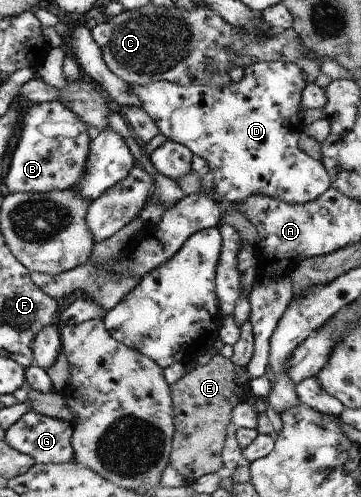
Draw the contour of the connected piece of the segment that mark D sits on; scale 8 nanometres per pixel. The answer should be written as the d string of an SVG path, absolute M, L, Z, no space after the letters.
M258 61L254 64L248 65L244 69L243 75L239 81L231 80L228 84L220 88L211 87L210 85L193 85L181 86L178 83L168 82L167 80L159 80L158 82L151 82L144 86L138 84L131 84L130 90L140 97L142 108L153 118L153 121L158 125L160 133L165 135L169 140L179 142L187 146L193 154L199 155L207 161L210 170L213 172L213 190L212 194L217 200L227 200L228 202L238 202L252 196L253 194L263 194L271 196L275 200L284 201L286 204L306 204L312 202L320 197L320 195L331 186L331 180L325 166L321 160L315 160L309 155L305 154L299 146L299 134L303 131L304 125L299 115L301 111L302 93L305 86L308 84L306 73L296 63L283 63L280 61Z

